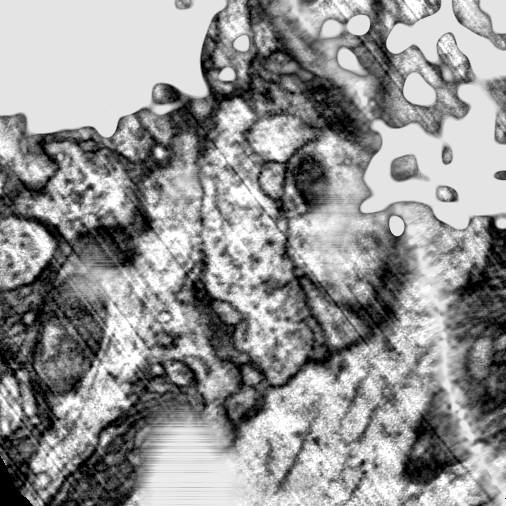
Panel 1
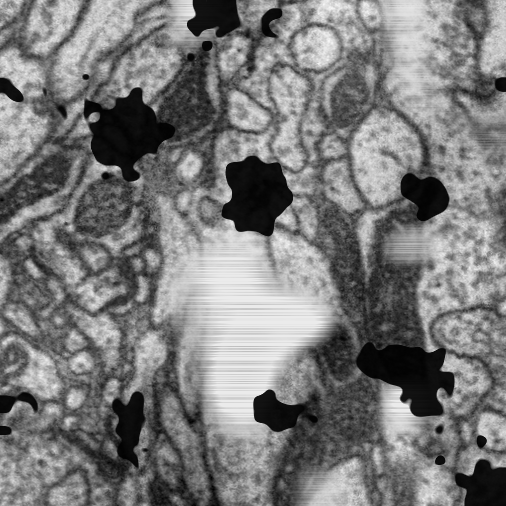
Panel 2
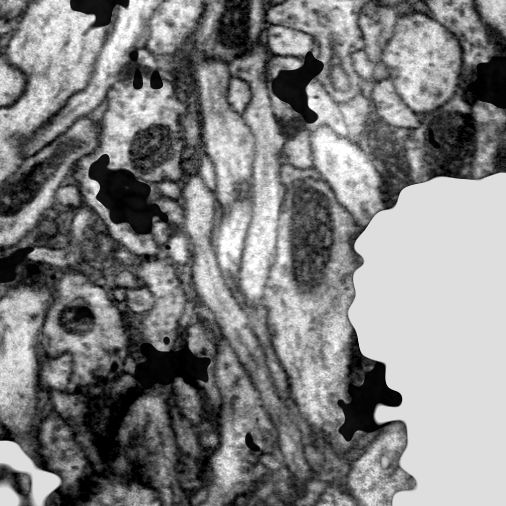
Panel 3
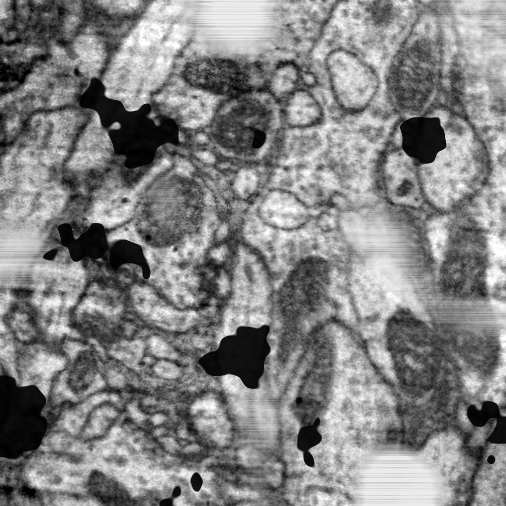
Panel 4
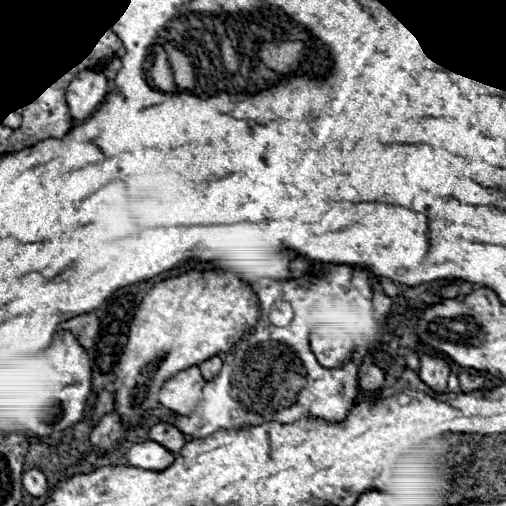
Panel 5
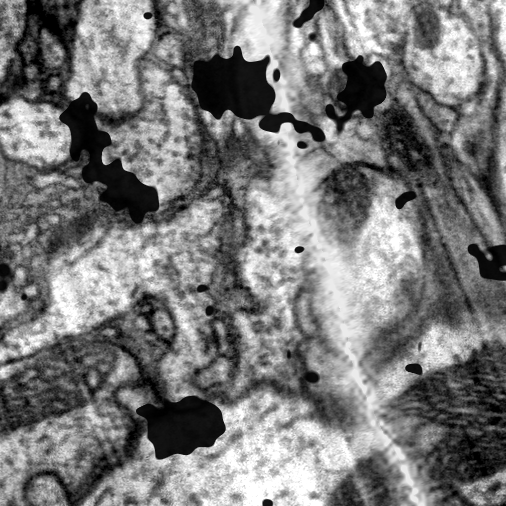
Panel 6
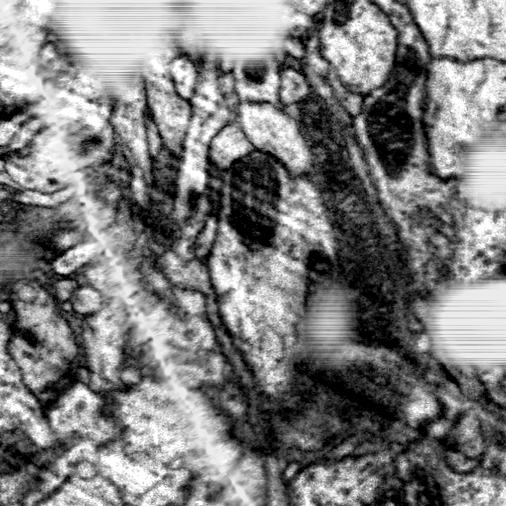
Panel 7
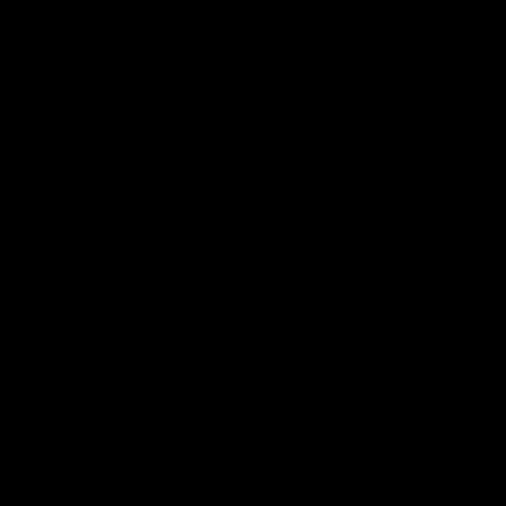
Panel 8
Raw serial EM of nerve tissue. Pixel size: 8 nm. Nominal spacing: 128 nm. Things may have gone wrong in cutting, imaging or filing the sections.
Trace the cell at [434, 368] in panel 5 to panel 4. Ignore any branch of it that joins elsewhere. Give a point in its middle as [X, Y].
[167, 370]

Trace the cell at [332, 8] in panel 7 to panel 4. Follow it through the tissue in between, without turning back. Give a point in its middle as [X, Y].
[452, 163]

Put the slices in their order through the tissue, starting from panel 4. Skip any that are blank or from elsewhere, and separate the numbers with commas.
4, 2, 3, 7, 6, 1, 5

